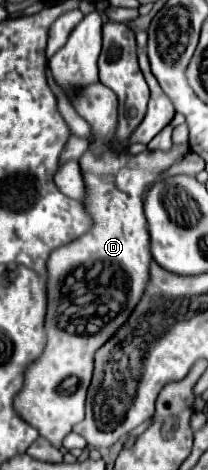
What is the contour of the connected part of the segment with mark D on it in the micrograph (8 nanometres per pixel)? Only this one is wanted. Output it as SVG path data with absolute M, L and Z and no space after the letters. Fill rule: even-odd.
M102 83L78 87L76 91L66 91L60 85L58 89L64 91L74 111L92 125L96 137L94 145L84 153L84 159L80 159L88 189L84 205L92 215L94 225L92 231L74 243L50 253L46 313L48 343L44 355L40 355L40 359L26 371L24 391L16 397L16 409L26 423L36 427L42 437L60 449L64 437L84 419L96 351L128 323L128 317L144 297L150 281L152 255L142 193L162 171L184 157L186 147L174 147L168 153L144 151L140 155L106 151L116 129L116 95ZM76 315L80 315L80 325L76 325Z

